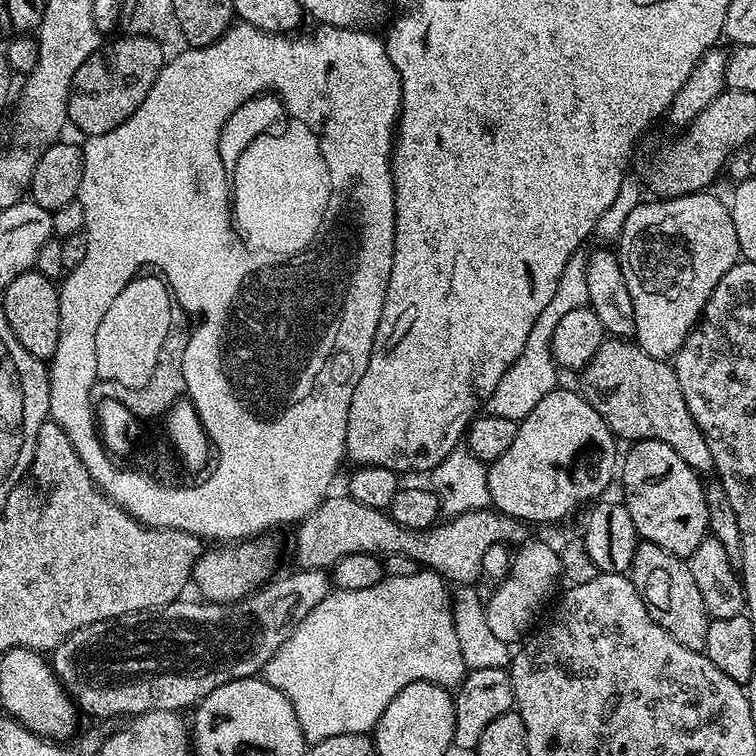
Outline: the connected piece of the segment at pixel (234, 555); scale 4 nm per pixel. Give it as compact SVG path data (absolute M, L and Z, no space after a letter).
M261 534L233 543L231 546L217 548L220 548L217 552L206 550L192 571L191 583L194 588L196 584L197 590L201 592L199 595L205 601L214 604L234 604L237 600L263 588L277 575L276 563L280 560L280 540L276 534Z

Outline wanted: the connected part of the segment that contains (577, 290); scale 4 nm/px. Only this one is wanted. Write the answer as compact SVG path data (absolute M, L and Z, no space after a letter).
M583 251L575 252L566 262L566 270L562 270L562 278L558 278L558 290L554 290L554 298L546 305L546 310L538 314L534 326L530 330L530 338L526 338L526 346L522 346L522 354L518 354L516 361L502 374L502 382L490 394L486 405L487 411L494 416L505 416L517 422L523 420L546 394L550 394L558 387L556 372L558 365L552 357L552 335L554 326L570 310L578 310L588 303L588 291L586 290L586 270L588 269L588 256Z

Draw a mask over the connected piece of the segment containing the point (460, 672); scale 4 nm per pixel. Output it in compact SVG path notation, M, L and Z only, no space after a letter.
M417 570L412 576L381 578L378 586L370 586L370 590L350 590L349 592L333 590L326 598L322 598L322 602L318 602L318 606L314 606L314 610L310 610L310 614L306 614L306 618L302 618L302 622L298 622L296 631L290 634L290 638L286 638L278 654L274 654L274 658L270 658L270 662L264 667L262 679L270 686L274 686L274 690L282 690L282 694L286 694L290 706L294 706L294 714L298 714L298 726L302 726L302 734L309 745L322 742L322 738L334 738L334 734L371 733L382 718L386 706L394 702L398 690L410 686L410 682L425 680L452 690L464 679L466 669L462 662L462 646L458 646L458 630L454 626L452 598L449 581L431 570Z

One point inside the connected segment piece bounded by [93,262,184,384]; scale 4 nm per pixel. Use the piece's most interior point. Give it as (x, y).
(126, 341)

